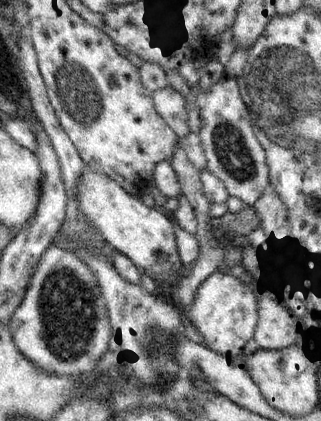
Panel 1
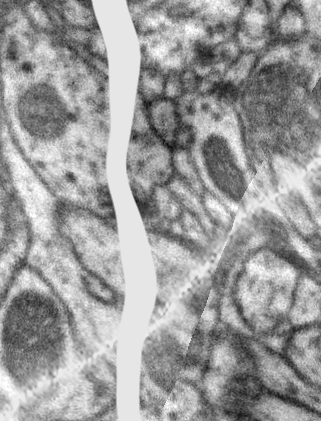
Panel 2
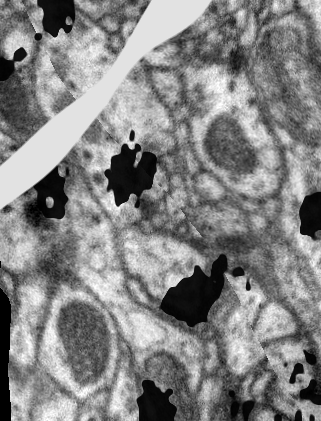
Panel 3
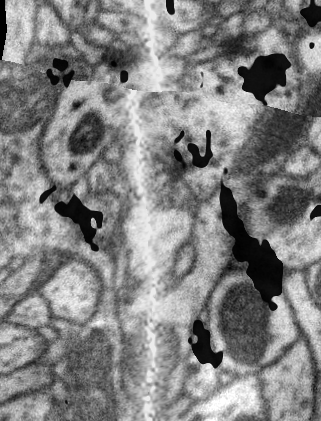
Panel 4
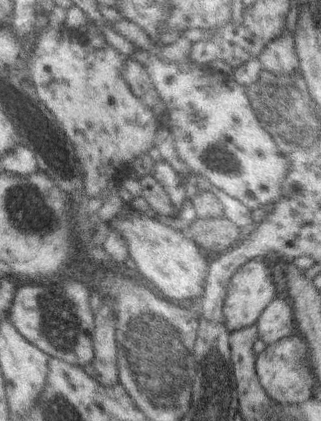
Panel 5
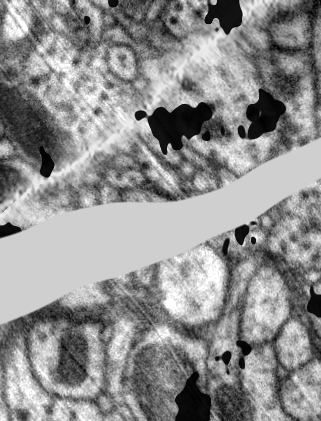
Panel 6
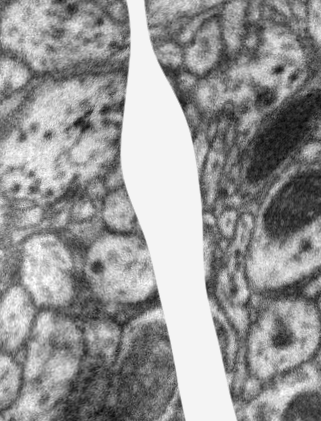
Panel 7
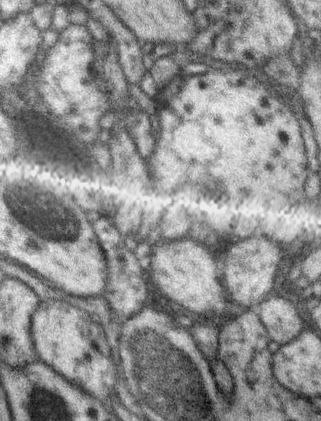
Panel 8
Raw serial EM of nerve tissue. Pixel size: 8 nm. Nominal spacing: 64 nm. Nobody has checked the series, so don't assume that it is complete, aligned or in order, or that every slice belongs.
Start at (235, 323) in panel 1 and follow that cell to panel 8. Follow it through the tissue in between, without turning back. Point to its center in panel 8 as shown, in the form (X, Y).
(250, 268)

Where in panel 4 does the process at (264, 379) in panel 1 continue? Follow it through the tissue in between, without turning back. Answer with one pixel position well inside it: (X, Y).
(13, 346)

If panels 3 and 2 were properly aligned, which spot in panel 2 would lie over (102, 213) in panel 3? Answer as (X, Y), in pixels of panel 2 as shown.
(53, 200)

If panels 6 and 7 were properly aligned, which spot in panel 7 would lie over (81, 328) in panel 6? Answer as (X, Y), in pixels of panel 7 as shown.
(270, 298)

